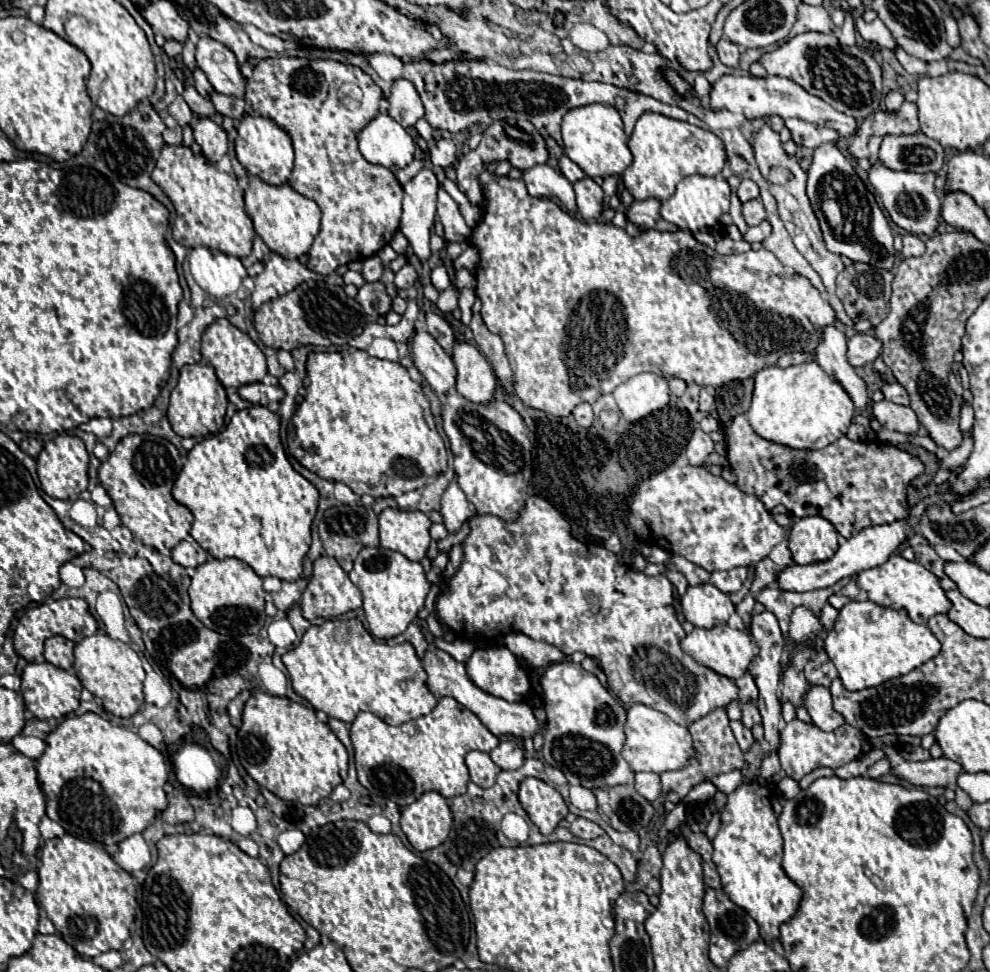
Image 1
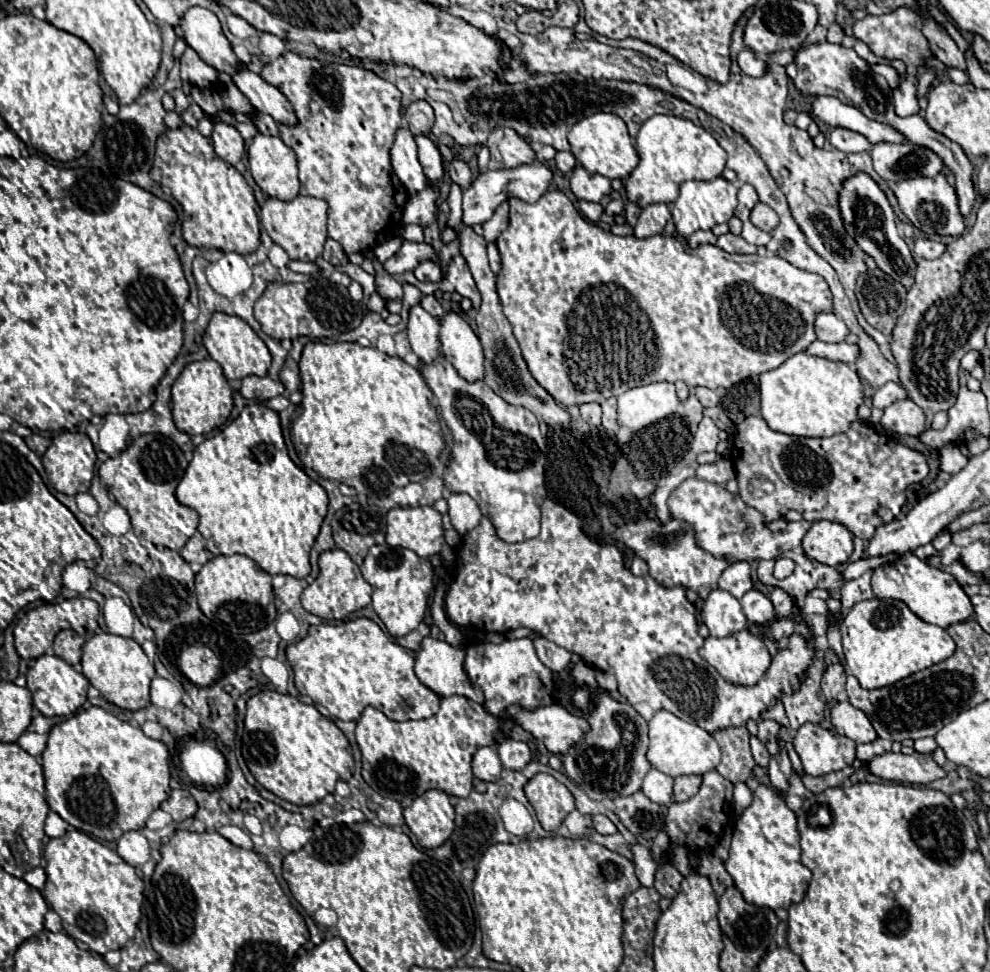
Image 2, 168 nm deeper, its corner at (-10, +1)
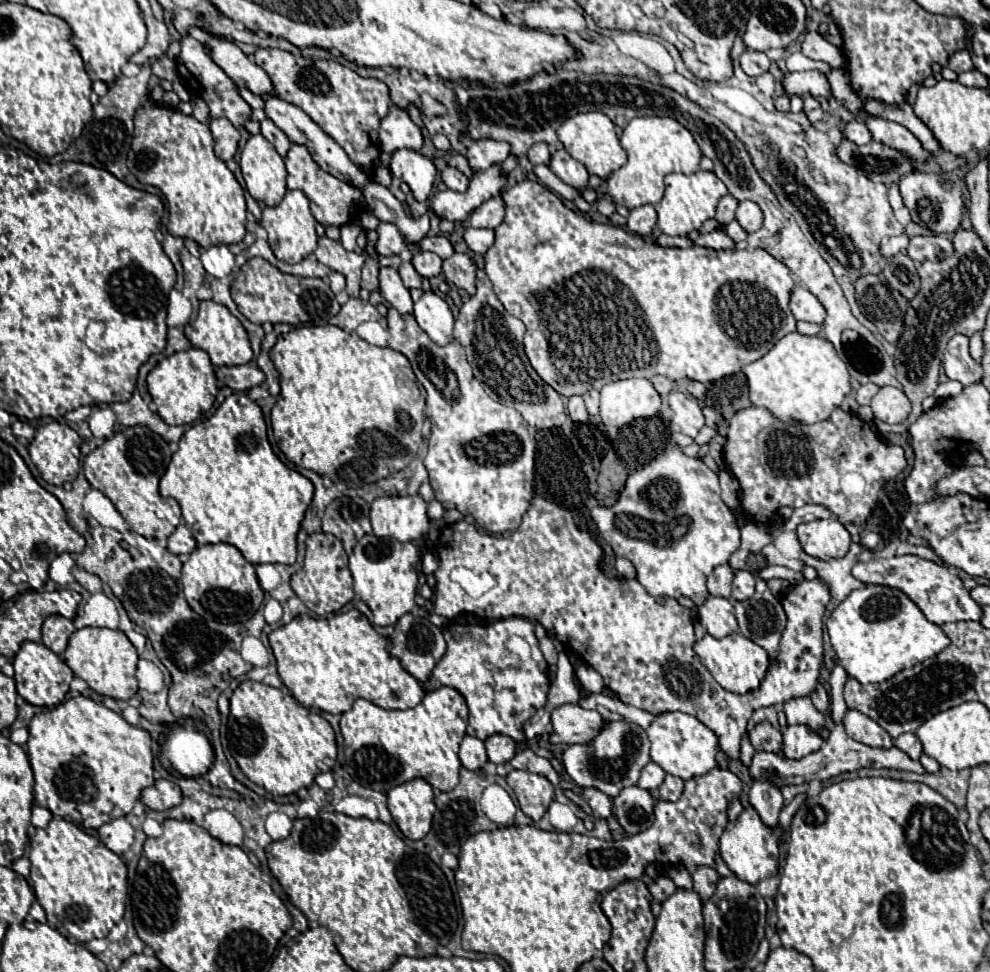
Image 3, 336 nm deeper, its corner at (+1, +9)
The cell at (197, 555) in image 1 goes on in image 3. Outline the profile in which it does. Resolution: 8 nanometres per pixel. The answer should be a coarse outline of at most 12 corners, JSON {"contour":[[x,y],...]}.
{"contour":[[184,524],[168,536],[168,550],[176,556],[196,548]]}

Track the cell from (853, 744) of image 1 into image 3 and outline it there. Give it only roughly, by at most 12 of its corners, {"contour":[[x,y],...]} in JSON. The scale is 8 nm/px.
{"contour":[[788,726],[784,756],[804,758],[822,746],[808,726]]}

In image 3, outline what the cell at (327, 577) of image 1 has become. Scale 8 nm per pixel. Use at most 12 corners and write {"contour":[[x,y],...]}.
{"contour":[[310,534],[290,580],[318,616],[354,598],[342,542]]}

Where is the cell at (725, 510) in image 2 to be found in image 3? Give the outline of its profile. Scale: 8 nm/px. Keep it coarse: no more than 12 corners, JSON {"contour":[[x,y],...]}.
{"contour":[[806,504],[786,520],[786,530],[796,530],[802,522],[830,518],[826,506]]}

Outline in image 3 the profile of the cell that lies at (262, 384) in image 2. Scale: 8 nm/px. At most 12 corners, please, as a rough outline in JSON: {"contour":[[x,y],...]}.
{"contour":[[252,364],[216,368],[216,378],[232,390],[264,382],[264,372]]}

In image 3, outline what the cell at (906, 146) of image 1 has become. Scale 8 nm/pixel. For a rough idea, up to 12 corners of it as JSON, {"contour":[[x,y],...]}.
{"contour":[[846,138],[836,156],[872,182],[892,184],[914,170],[904,154]]}

